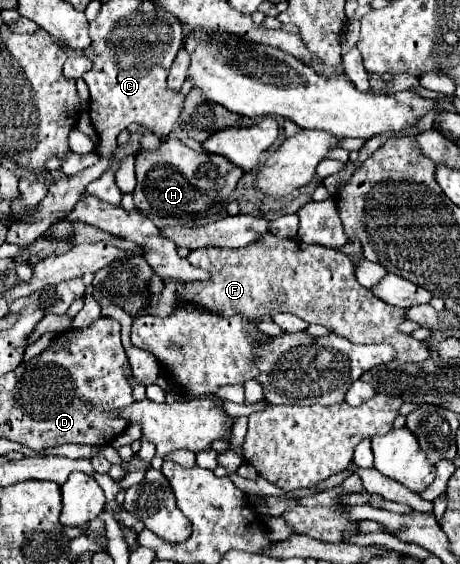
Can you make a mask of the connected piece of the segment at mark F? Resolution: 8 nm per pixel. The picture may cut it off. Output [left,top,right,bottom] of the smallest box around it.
[145,235,431,363]

